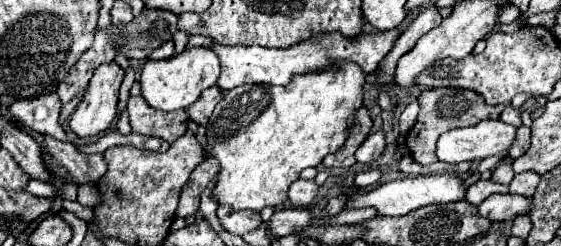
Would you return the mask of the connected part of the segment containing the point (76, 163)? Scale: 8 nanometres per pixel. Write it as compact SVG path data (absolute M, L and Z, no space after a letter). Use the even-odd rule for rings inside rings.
M45 135L45 143L47 143L47 151L51 153L51 157L61 167L65 167L77 183L97 185L99 179L107 173L107 163L103 159L103 155L81 153L71 143L57 141L49 135Z

